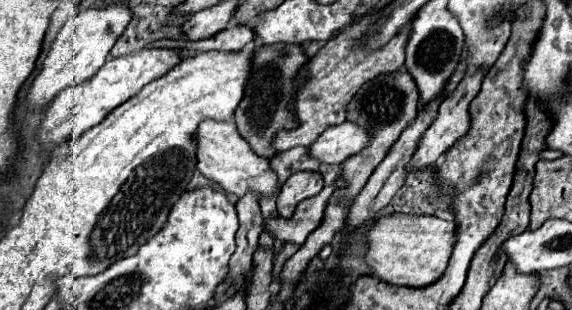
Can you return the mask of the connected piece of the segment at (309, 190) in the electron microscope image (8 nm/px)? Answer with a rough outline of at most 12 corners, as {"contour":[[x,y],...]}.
{"contour":[[295,172],[277,196],[277,212],[295,206],[321,192],[319,172]]}

